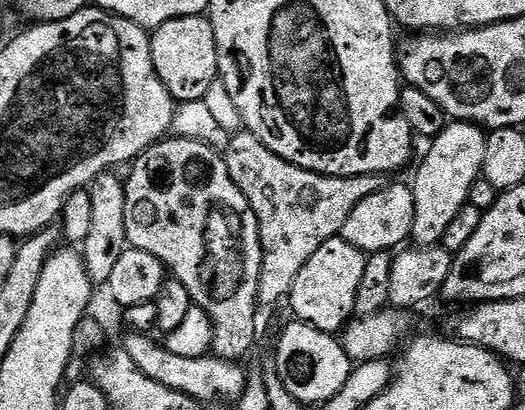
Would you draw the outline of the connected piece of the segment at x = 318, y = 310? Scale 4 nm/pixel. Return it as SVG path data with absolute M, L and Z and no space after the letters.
M340 236L327 240L327 244L299 268L299 276L295 276L295 284L287 299L287 306L293 309L292 317L319 328L324 334L336 335L344 331L354 317L355 292L359 292L366 257L362 250L347 244Z

